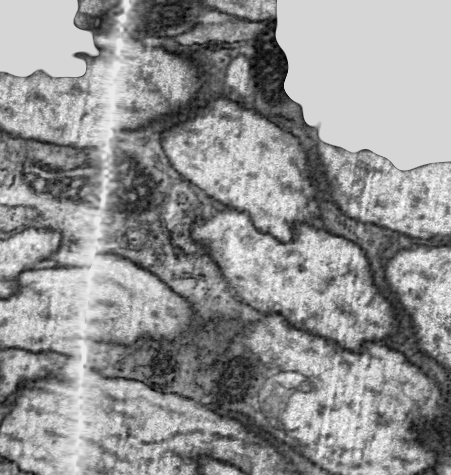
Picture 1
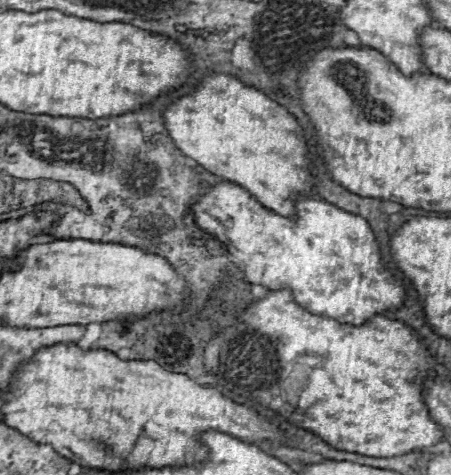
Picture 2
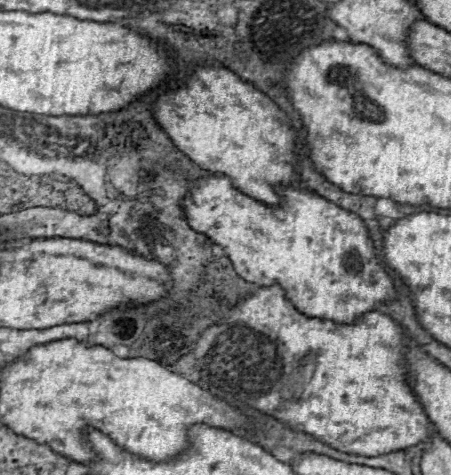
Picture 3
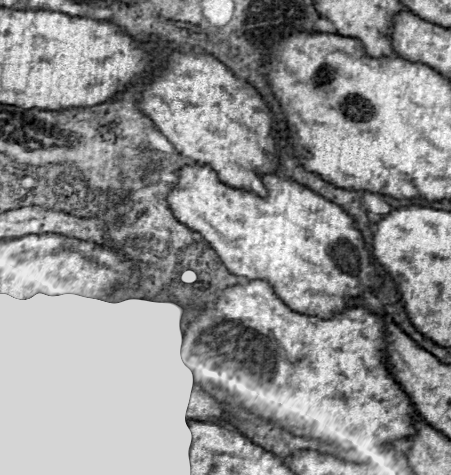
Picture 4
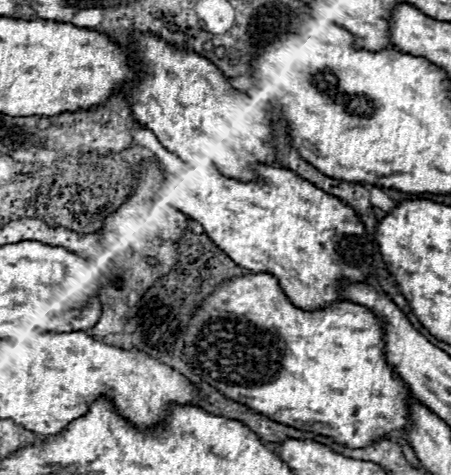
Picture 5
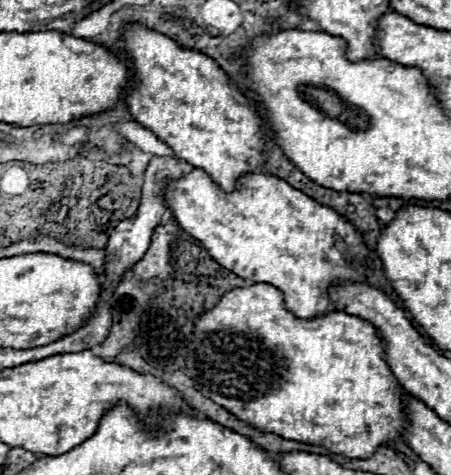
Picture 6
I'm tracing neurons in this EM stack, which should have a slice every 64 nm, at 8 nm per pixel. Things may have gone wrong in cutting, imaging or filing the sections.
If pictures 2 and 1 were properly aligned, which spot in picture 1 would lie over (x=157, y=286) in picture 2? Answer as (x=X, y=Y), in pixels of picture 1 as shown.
(x=143, y=301)

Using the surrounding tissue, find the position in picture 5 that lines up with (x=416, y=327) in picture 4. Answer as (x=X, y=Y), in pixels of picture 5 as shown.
(x=426, y=324)

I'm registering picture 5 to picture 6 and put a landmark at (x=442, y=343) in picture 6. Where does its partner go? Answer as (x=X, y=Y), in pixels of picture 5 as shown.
(x=433, y=331)

